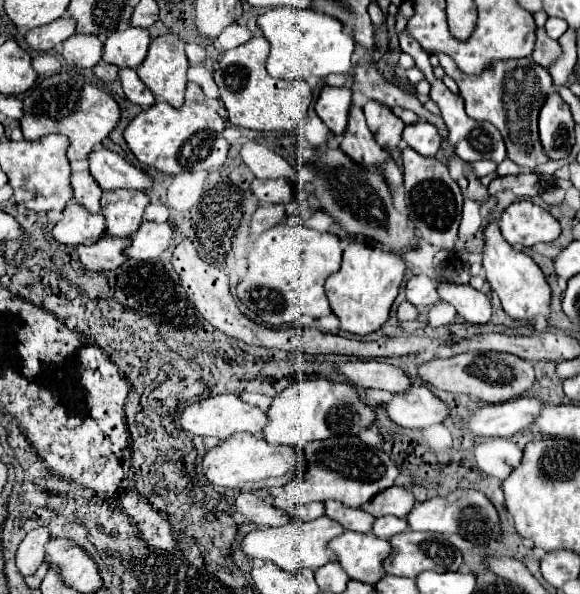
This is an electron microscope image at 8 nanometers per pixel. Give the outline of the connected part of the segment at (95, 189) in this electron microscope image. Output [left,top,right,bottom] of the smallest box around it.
[72,171,102,213]

